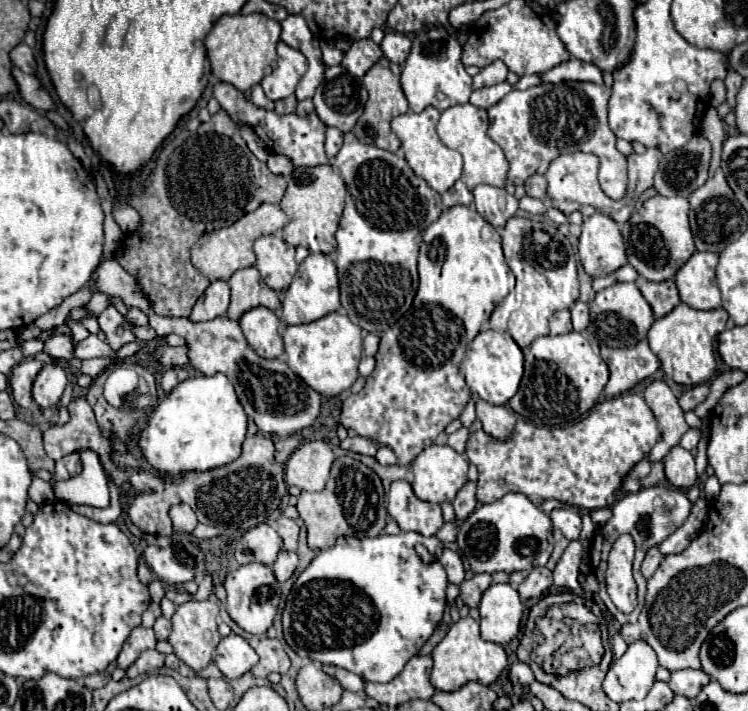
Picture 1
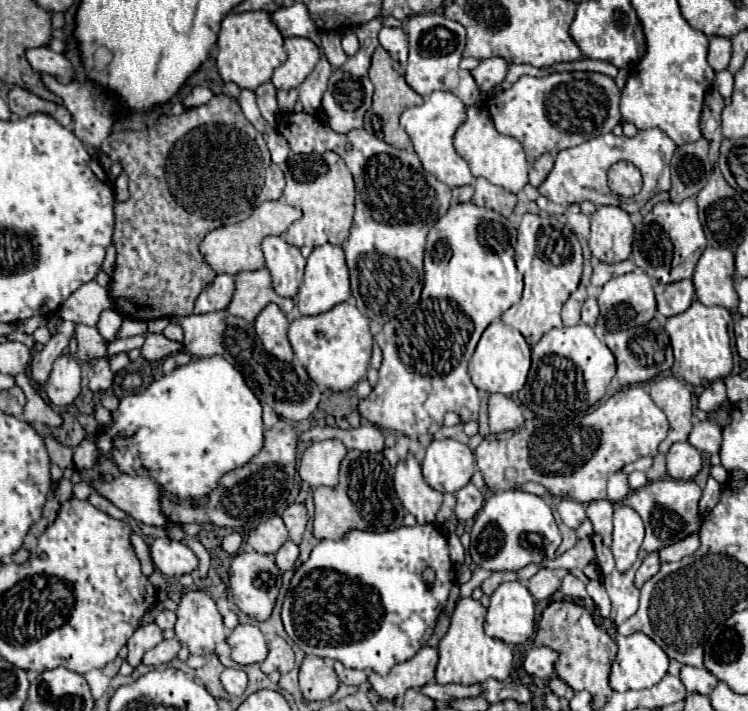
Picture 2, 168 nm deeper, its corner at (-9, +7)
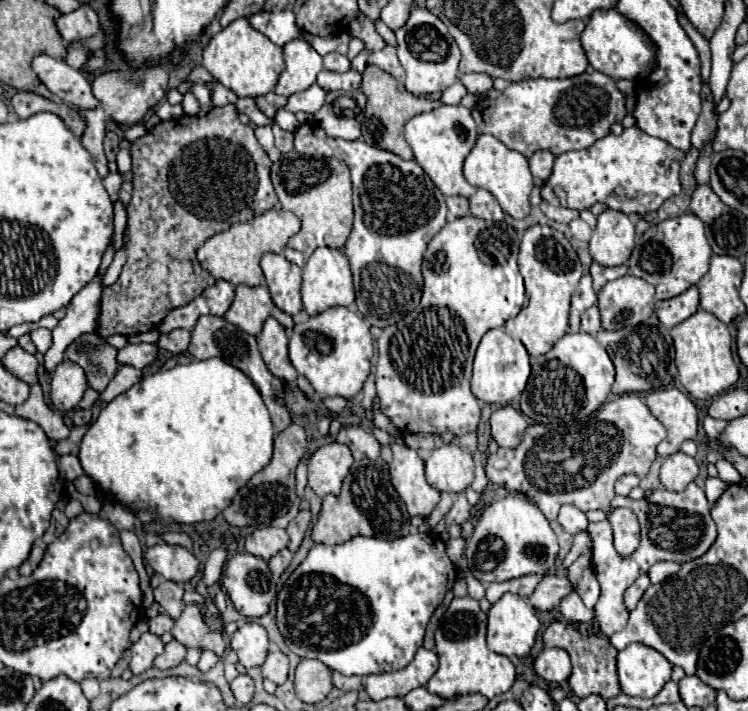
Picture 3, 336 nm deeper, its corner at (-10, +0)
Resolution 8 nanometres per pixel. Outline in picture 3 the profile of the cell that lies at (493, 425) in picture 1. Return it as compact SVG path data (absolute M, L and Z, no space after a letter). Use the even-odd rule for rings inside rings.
M504 406L492 412L490 426L492 426L492 438L496 440L498 446L514 448L520 442L524 428L528 426L528 418L522 416L512 406Z

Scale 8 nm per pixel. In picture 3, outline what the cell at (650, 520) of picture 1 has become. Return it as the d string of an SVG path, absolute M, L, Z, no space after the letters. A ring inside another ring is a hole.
M690 482L684 492L670 492L666 488L658 488L634 504L642 528L642 544L628 558L620 558L616 554L612 544L612 528L608 520L594 522L588 526L588 534L592 536L592 544L594 544L592 566L602 588L594 612L600 631L606 636L620 632L626 626L630 612L628 608L624 608L624 592L640 574L648 572L648 568L660 560L672 560L672 562L694 560L702 556L716 540L716 524L710 518L710 504L704 496L704 490L698 488L694 482Z

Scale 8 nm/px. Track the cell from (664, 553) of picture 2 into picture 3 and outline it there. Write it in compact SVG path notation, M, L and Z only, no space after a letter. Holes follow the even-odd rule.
M658 562L648 570L648 576L650 576L652 584L658 584L678 570L680 570L680 562Z

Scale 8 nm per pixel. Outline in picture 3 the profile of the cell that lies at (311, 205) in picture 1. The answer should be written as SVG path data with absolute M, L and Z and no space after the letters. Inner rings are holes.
M292 150L274 162L272 182L282 210L290 210L302 220L302 228L288 240L288 248L302 252L308 258L316 246L342 248L346 244L352 232L354 211L350 170L342 160L304 158Z

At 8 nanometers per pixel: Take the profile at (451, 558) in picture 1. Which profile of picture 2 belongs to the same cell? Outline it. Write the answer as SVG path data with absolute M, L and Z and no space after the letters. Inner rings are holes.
M455 533L449 535L449 553L451 553L453 563L463 563L465 561L465 549L463 549L463 545L461 545L461 541Z

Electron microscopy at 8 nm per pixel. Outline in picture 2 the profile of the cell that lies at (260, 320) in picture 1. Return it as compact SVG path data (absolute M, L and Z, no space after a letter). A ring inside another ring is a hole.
M269 303L259 313L259 317L255 319L255 331L257 331L267 353L275 355L281 361L289 361L289 363L293 361L293 349L291 349L289 339L287 339L289 321L277 305Z

